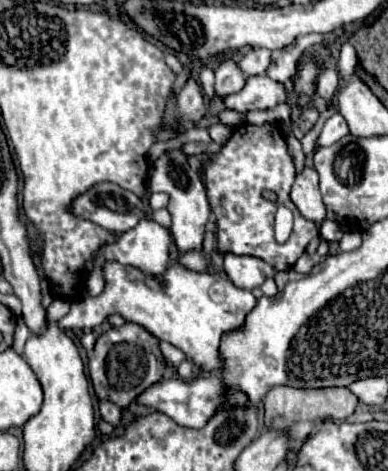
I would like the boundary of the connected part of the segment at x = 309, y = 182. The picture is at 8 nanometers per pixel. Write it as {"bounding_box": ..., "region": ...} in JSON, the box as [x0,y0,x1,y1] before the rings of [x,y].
{"bounding_box":[291,168,325,224],"region":[[[305,168],[301,174],[297,174],[291,188],[291,200],[303,218],[315,224],[321,224],[325,220],[325,204],[321,200],[319,174],[315,172],[315,168]]]}

